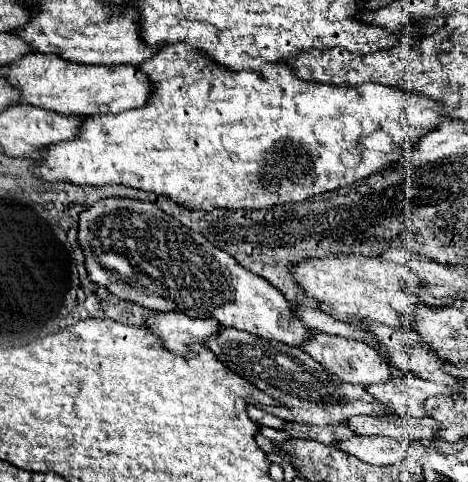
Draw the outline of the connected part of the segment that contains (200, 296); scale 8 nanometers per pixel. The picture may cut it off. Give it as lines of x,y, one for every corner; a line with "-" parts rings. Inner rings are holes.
123,198
99,200
93,208
81,212
79,244
85,254
89,278
123,300
143,304
145,308
153,308
157,312
175,310
187,314
189,318
215,318
225,328
245,330
253,336
279,340
283,344
299,348
309,340
309,334
313,334
309,326
297,320
291,302
287,302
275,286
271,286
261,276
255,276
253,272
241,268
233,256
215,248
199,232
185,228
179,220
165,214
151,202

